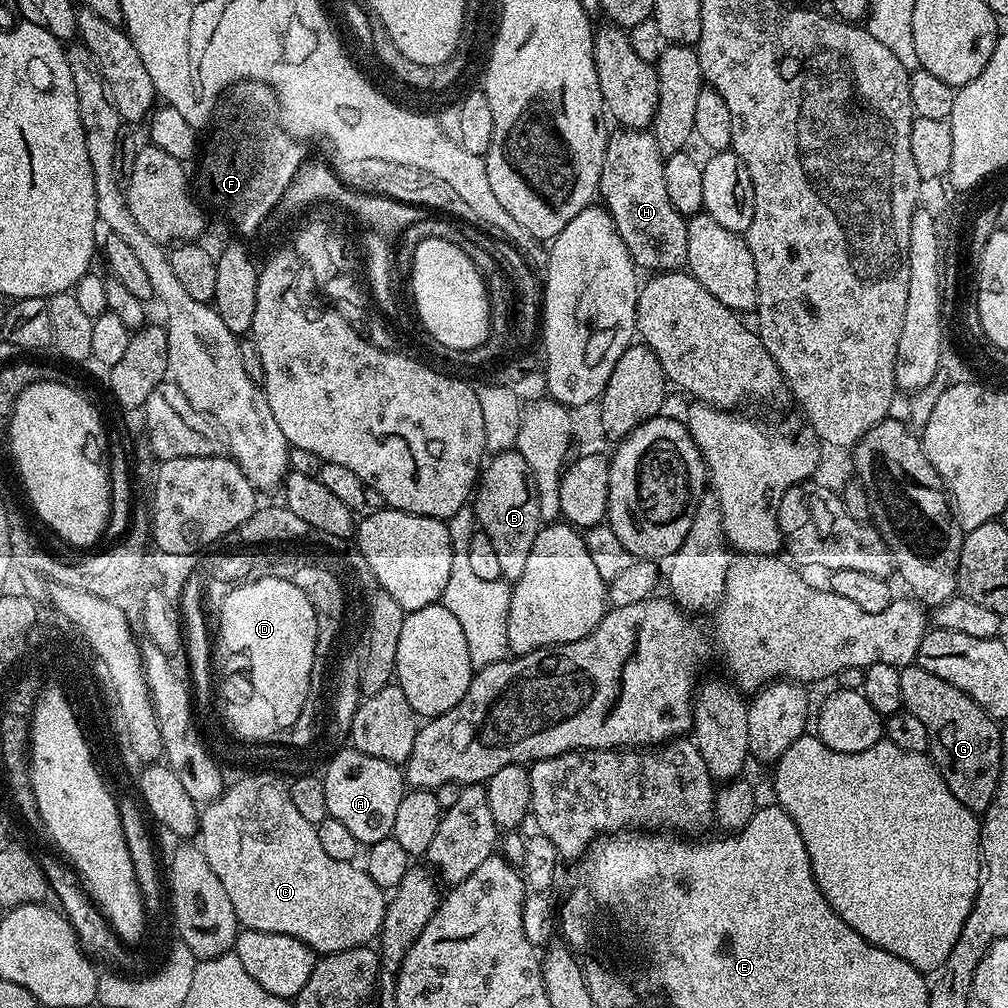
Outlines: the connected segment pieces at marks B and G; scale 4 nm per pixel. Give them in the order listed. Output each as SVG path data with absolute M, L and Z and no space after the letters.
M520 451L495 453L483 465L474 489L474 511L479 531L490 538L498 554L498 562L502 566L501 577L509 582L522 578L526 561L530 559L530 550L534 547L534 538L538 538L542 523L534 474Z
M915 662L901 668L900 677L903 711L914 714L914 718L926 726L926 734L930 734L930 759L942 774L946 786L950 786L950 794L954 794L954 798L971 812L984 813L998 790L1001 725L962 690L950 686L950 682L942 682L938 674L922 670Z

